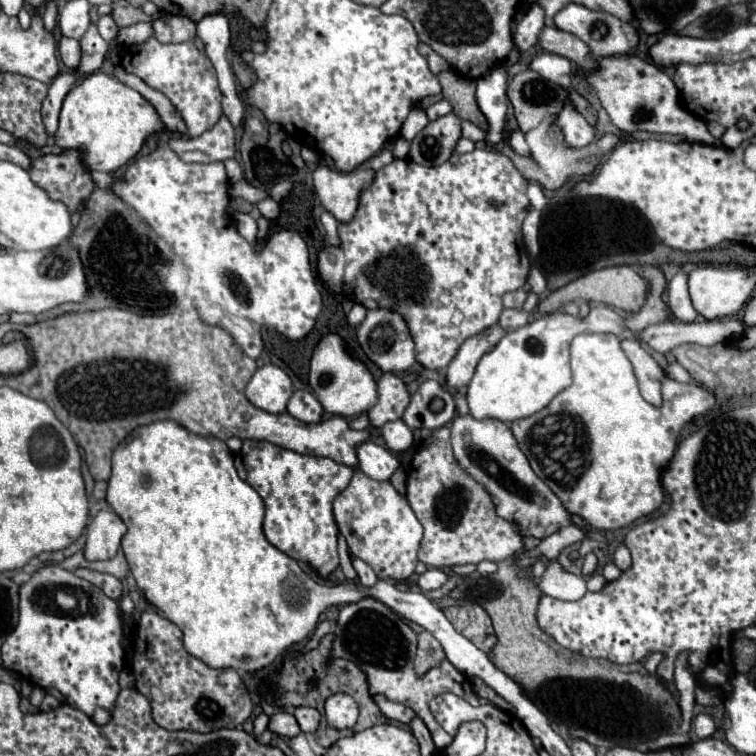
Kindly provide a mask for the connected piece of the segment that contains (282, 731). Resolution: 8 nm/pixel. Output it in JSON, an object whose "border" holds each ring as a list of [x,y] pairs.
{"border":[[[287,711],[273,713],[269,717],[269,727],[267,729],[277,733],[277,735],[283,735],[283,737],[295,737],[295,735],[301,733],[297,719],[291,713],[287,713]]]}

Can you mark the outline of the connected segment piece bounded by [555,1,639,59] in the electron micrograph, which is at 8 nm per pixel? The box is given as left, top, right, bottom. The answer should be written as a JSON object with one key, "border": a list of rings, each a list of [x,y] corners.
{"border":[[[573,1],[555,15],[555,25],[561,31],[573,33],[583,43],[587,43],[589,49],[591,49],[591,55],[595,59],[605,59],[609,55],[625,55],[629,49],[637,47],[637,43],[639,43],[639,31],[631,23],[625,23],[625,21],[617,19],[615,15],[605,13],[605,11],[587,9],[583,5],[579,5],[579,3],[573,3]]]}

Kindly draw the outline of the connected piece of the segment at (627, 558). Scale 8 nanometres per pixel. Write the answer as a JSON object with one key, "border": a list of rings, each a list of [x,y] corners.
{"border":[[[619,545],[619,547],[615,549],[615,553],[613,553],[613,563],[615,563],[621,571],[625,571],[625,569],[631,567],[631,555],[629,555],[629,549],[627,549],[625,545]]]}

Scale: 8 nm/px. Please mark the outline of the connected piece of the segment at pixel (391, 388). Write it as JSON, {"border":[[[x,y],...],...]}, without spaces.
{"border":[[[383,373],[379,379],[379,403],[371,407],[369,419],[375,427],[383,427],[387,421],[401,419],[403,407],[407,407],[411,401],[411,393],[401,377],[395,373]]]}

